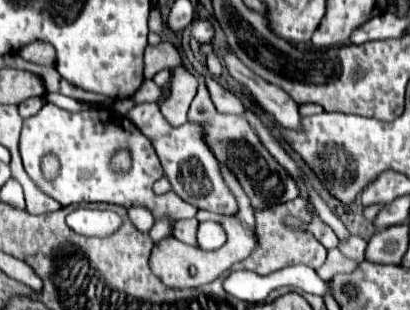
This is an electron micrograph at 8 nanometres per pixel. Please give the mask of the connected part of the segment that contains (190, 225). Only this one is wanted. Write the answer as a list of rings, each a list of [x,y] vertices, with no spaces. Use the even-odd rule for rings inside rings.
[[[179,220],[175,226],[173,226],[173,236],[185,244],[191,244],[191,246],[197,246],[197,240],[195,240],[195,232],[197,232],[197,220]]]

